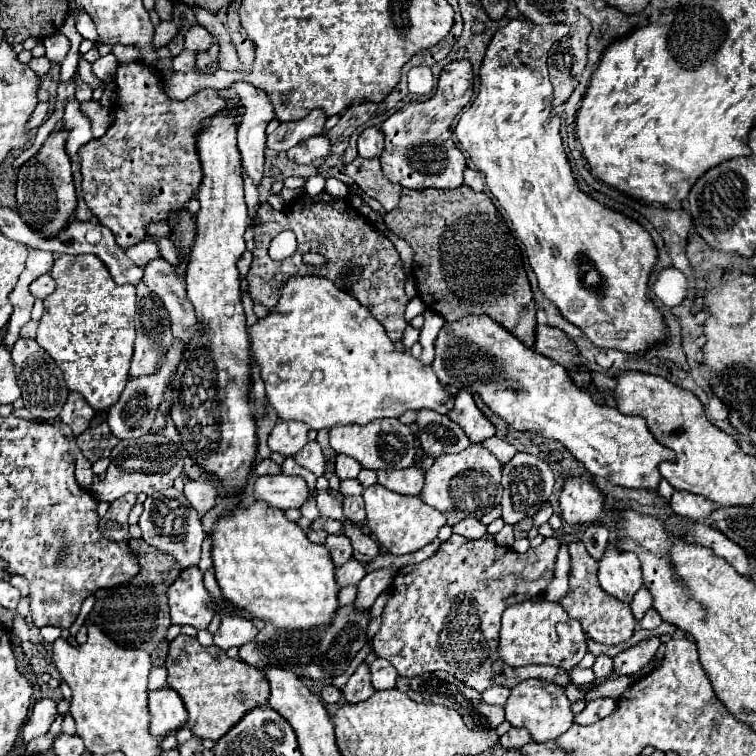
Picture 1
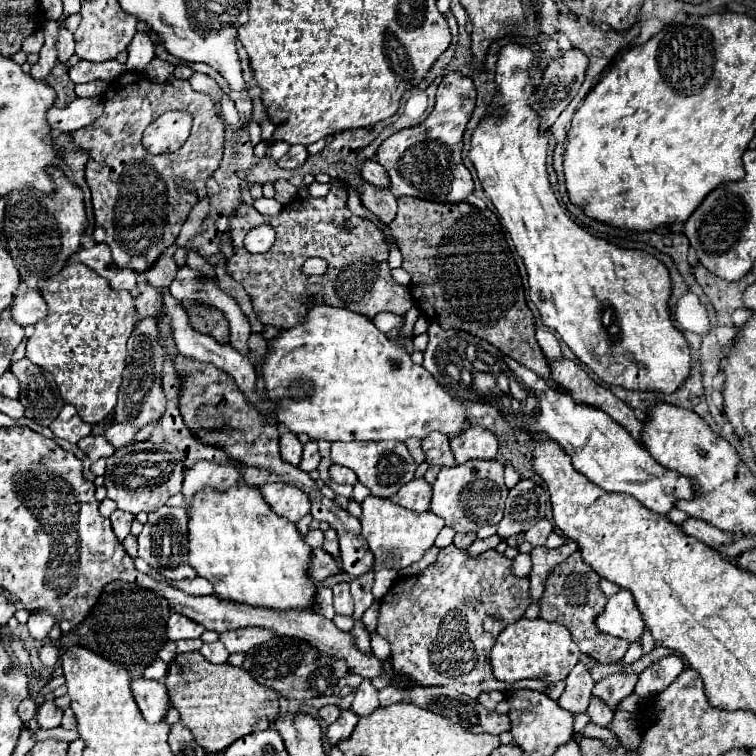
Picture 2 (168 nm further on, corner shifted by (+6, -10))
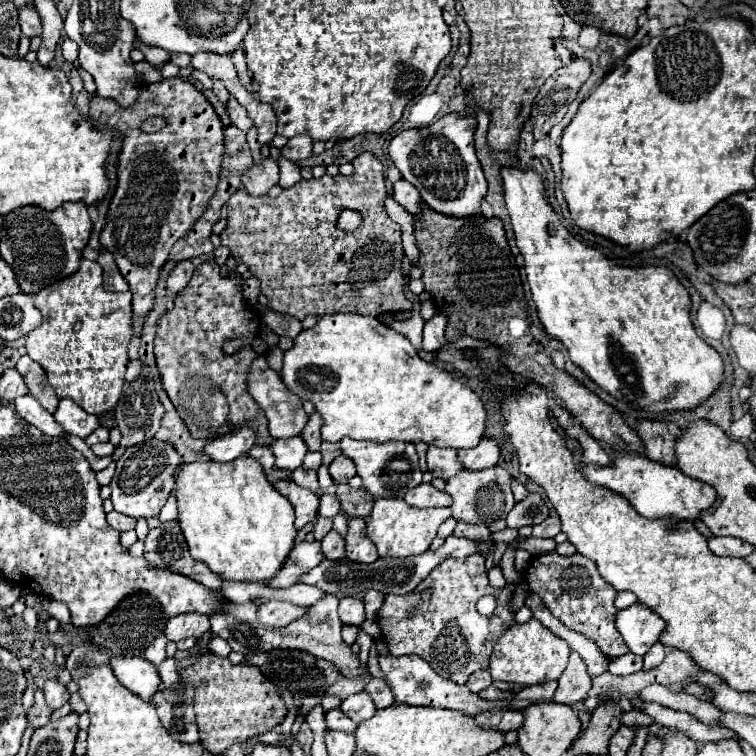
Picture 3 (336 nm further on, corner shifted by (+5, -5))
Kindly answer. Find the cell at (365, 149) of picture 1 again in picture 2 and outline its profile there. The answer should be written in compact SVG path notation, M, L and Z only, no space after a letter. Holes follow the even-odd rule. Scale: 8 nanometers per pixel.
M365 161L361 171L363 171L363 179L367 183L371 183L371 185L375 185L379 189L389 189L389 185L391 185L389 175L377 161Z

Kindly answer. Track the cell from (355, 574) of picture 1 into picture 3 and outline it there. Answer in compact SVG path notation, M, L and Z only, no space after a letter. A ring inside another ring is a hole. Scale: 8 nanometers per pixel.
M342 596L338 614L340 614L340 620L344 624L360 626L364 622L364 602L360 598L354 598L354 596Z

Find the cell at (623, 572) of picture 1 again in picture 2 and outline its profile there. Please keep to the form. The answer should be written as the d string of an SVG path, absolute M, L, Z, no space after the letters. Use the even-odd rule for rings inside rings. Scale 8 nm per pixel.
M621 589L617 595L609 597L605 611L597 619L597 629L601 633L621 637L629 643L641 641L645 621L635 605L633 595L627 589Z

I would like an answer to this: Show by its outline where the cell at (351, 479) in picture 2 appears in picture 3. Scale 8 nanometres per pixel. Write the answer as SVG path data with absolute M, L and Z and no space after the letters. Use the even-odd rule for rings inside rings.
M336 456L330 464L330 476L334 478L336 484L348 484L348 480L356 476L354 462L348 456Z

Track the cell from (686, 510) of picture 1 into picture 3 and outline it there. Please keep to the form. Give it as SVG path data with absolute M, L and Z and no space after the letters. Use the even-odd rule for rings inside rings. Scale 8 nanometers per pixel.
M712 536L708 538L708 548L718 556L738 556L738 558L744 558L754 550L752 544L734 536Z

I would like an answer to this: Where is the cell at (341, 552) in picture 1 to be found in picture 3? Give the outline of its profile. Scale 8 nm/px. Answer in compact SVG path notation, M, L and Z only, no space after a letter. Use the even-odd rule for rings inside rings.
M298 542L292 548L292 554L288 556L288 562L284 562L284 570L276 574L276 582L268 582L272 588L290 588L300 582L300 576L316 568L324 560L320 542Z

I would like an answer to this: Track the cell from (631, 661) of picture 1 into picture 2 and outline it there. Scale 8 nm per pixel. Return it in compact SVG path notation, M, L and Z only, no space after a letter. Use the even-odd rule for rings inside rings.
M617 673L617 675L609 675L607 679L601 679L595 687L593 687L593 697L601 699L605 705L609 705L613 711L619 707L619 703L633 693L637 683L637 675L629 675L629 673Z

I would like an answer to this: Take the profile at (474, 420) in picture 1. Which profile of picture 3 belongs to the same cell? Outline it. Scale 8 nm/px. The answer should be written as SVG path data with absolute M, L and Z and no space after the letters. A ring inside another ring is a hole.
M484 436L482 442L478 446L474 446L474 448L458 450L458 460L468 470L484 470L484 468L496 466L498 458L500 458L498 444L492 438L488 438L488 436Z

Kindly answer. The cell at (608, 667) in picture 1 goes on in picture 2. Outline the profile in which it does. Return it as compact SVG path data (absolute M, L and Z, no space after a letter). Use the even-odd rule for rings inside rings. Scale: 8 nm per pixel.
M591 697L591 705L589 705L587 713L589 713L591 721L593 721L595 725L599 725L599 727L609 727L611 721L613 721L613 711L611 711L607 705L599 703L597 697Z

